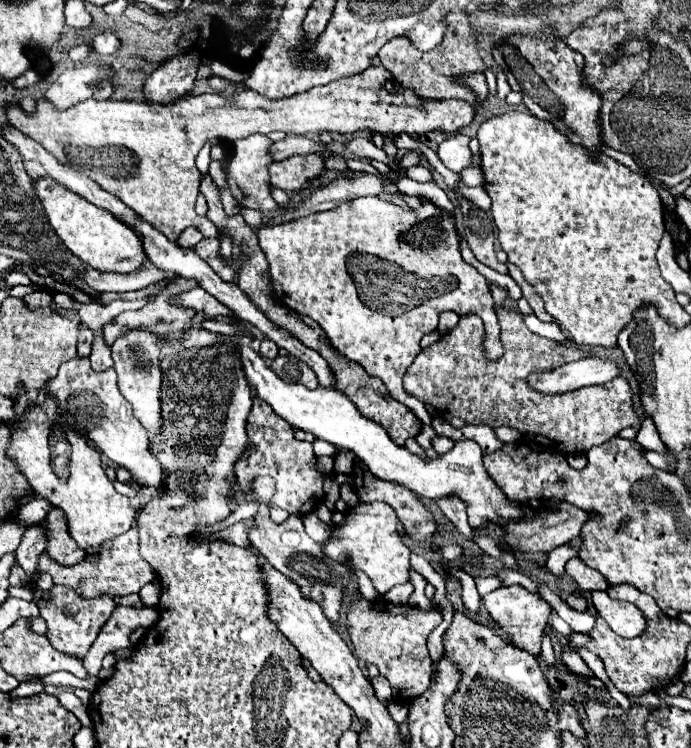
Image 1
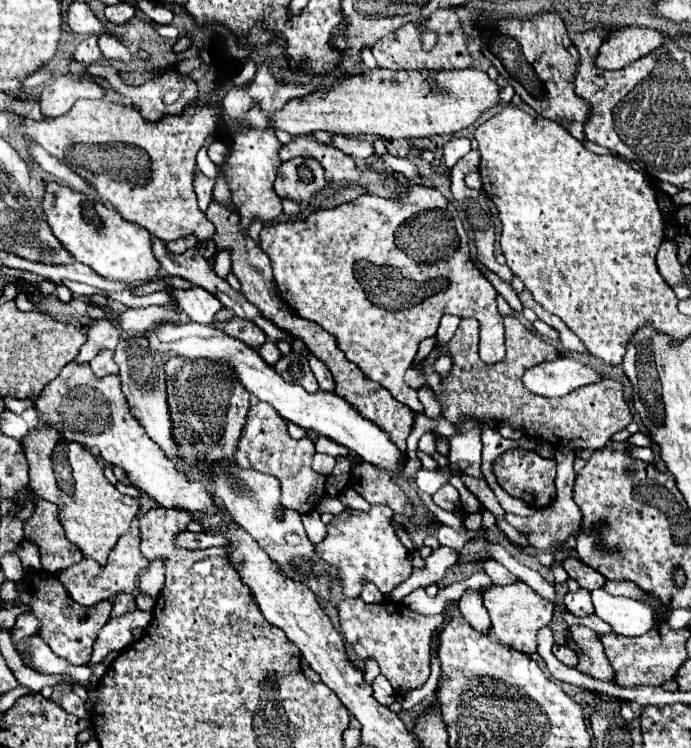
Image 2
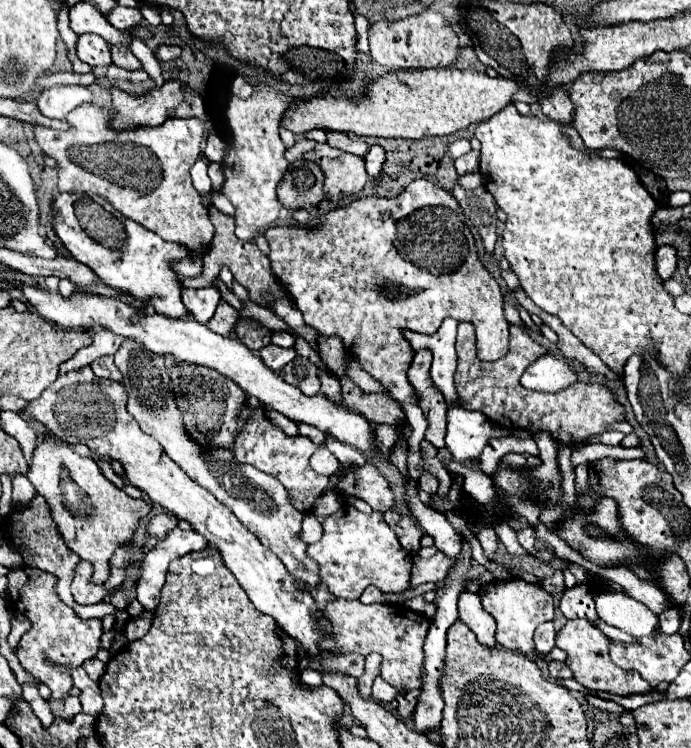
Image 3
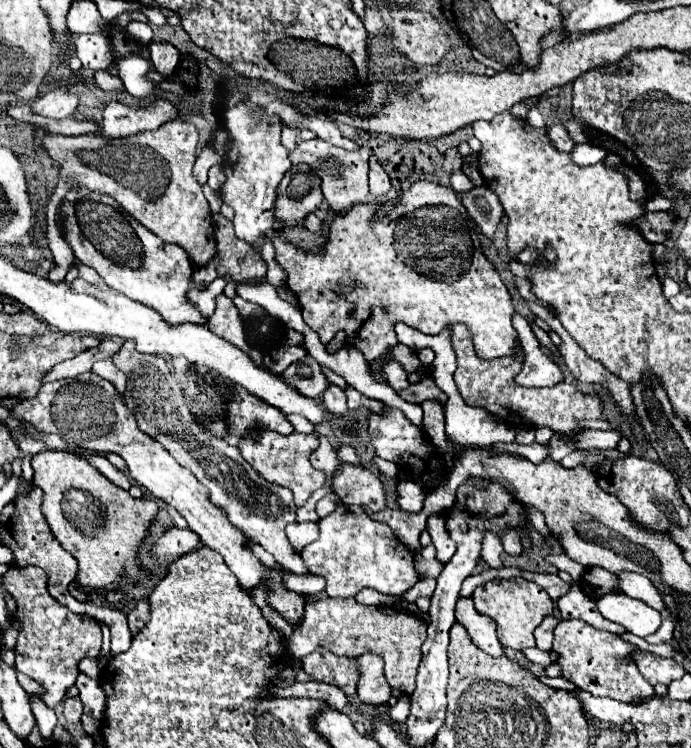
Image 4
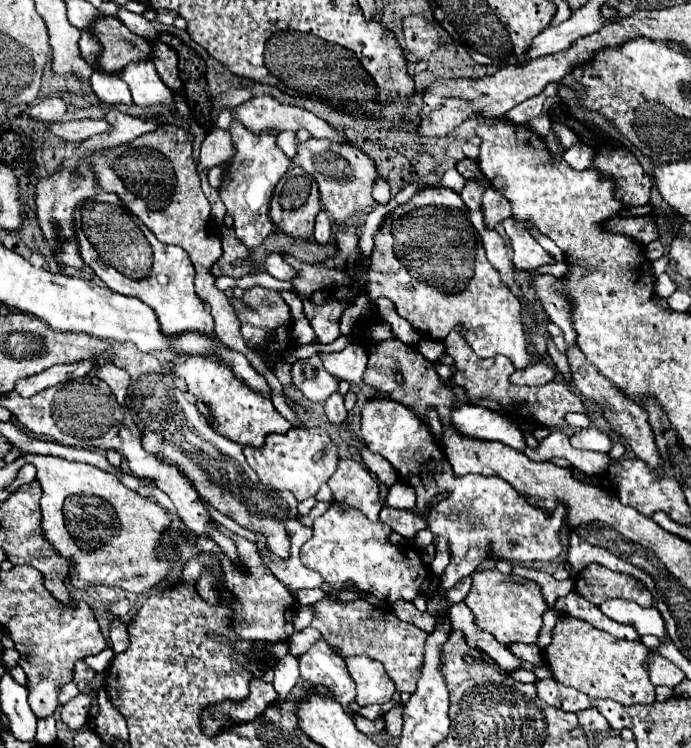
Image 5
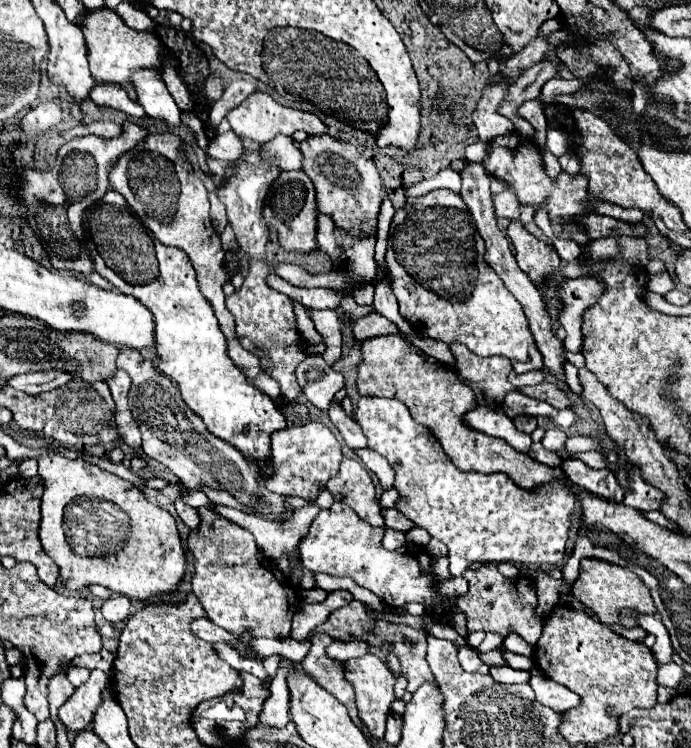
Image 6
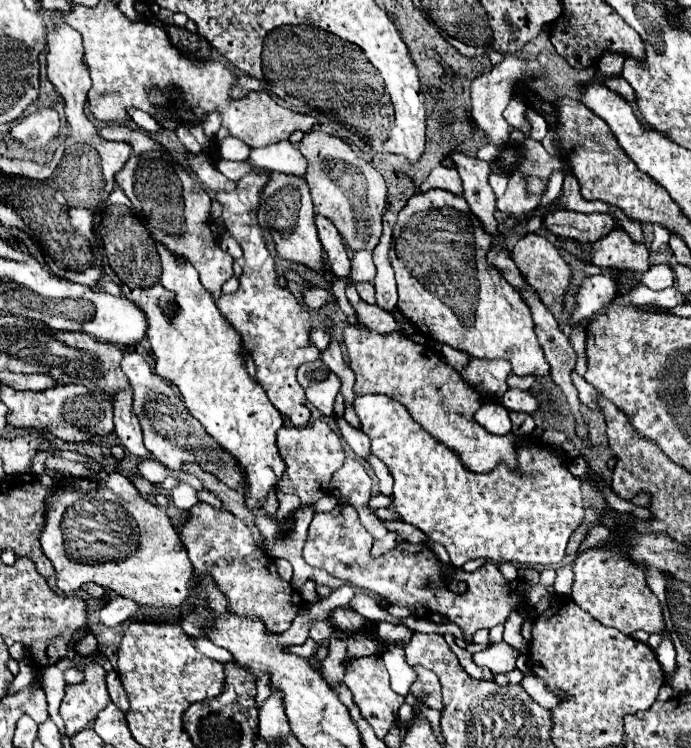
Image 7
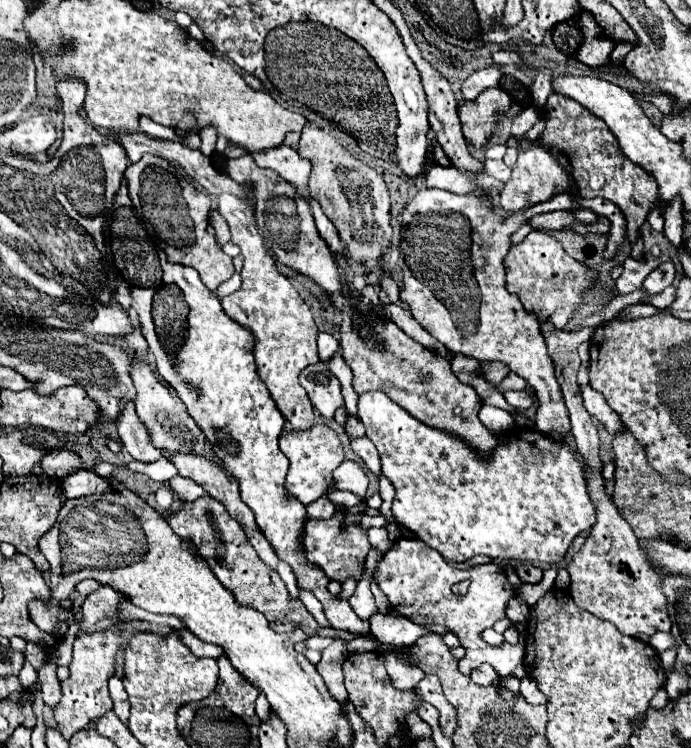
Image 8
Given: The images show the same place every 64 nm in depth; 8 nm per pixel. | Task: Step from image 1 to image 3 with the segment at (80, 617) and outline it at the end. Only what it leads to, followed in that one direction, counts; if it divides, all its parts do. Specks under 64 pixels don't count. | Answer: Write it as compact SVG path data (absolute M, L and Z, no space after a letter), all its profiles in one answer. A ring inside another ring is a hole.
M24 566L24 568L12 570L8 574L8 580L10 580L10 600L8 600L10 610L20 612L32 620L30 632L22 636L16 648L20 664L52 690L52 698L62 698L70 692L74 682L66 672L60 672L48 666L46 660L76 668L78 664L84 664L86 660L94 658L102 636L102 620L98 618L82 620L76 612L72 612L72 608L68 608L56 596L56 578L48 572L42 572L32 566Z

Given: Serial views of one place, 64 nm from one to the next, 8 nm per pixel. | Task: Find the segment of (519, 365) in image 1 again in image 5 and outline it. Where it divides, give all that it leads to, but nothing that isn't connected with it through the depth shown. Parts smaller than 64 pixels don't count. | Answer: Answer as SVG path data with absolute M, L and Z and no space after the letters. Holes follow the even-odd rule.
M456 326L444 340L446 352L454 358L456 362L456 372L454 372L454 382L456 386L462 386L466 392L466 398L470 404L486 406L496 412L504 414L516 414L526 420L534 420L538 426L548 426L548 428L558 428L566 430L566 414L568 412L580 412L580 414L590 414L590 410L584 406L580 394L576 394L568 384L546 384L540 388L526 388L526 386L514 386L510 382L510 374L516 370L514 364L506 356L498 358L478 358L474 356L474 350L468 346L464 340L462 328Z

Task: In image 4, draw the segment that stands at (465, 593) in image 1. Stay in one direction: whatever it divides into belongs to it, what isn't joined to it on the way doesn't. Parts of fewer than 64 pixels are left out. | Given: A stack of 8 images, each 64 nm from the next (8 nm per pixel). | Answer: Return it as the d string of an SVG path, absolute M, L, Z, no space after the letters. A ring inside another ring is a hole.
M470 596L458 600L456 622L468 630L472 642L478 648L482 648L484 652L488 652L490 656L496 656L496 658L504 656L502 646L498 644L498 638L496 638L496 624L492 624L492 620L488 620L484 614L474 610Z

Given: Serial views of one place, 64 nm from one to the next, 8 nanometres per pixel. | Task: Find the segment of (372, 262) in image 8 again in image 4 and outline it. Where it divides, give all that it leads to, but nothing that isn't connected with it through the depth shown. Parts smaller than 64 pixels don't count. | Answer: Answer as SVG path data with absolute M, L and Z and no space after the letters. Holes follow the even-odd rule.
M320 138L308 140L308 142L298 142L298 146L288 154L292 164L308 164L316 170L316 174L322 178L322 192L328 202L328 206L334 212L344 212L352 208L354 204L360 202L370 202L370 192L368 192L368 156L370 150L344 150L336 148Z

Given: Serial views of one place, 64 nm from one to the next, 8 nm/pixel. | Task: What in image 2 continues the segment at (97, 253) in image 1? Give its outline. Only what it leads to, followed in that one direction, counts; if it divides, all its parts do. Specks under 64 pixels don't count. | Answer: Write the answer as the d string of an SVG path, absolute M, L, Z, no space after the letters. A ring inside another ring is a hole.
M58 182L46 184L42 208L44 208L44 214L48 218L48 224L54 232L54 236L62 242L62 246L78 262L90 266L100 276L114 280L114 282L130 284L132 288L138 288L146 282L160 278L160 274L158 274L160 264L152 256L150 232L146 232L146 228L140 228L140 226L124 220L114 208L108 208L100 202L92 204L92 212L96 212L96 218L102 220L100 228L92 228L92 224L88 224L88 216L84 216L84 208L88 208L84 194L68 188L68 186L62 186Z

